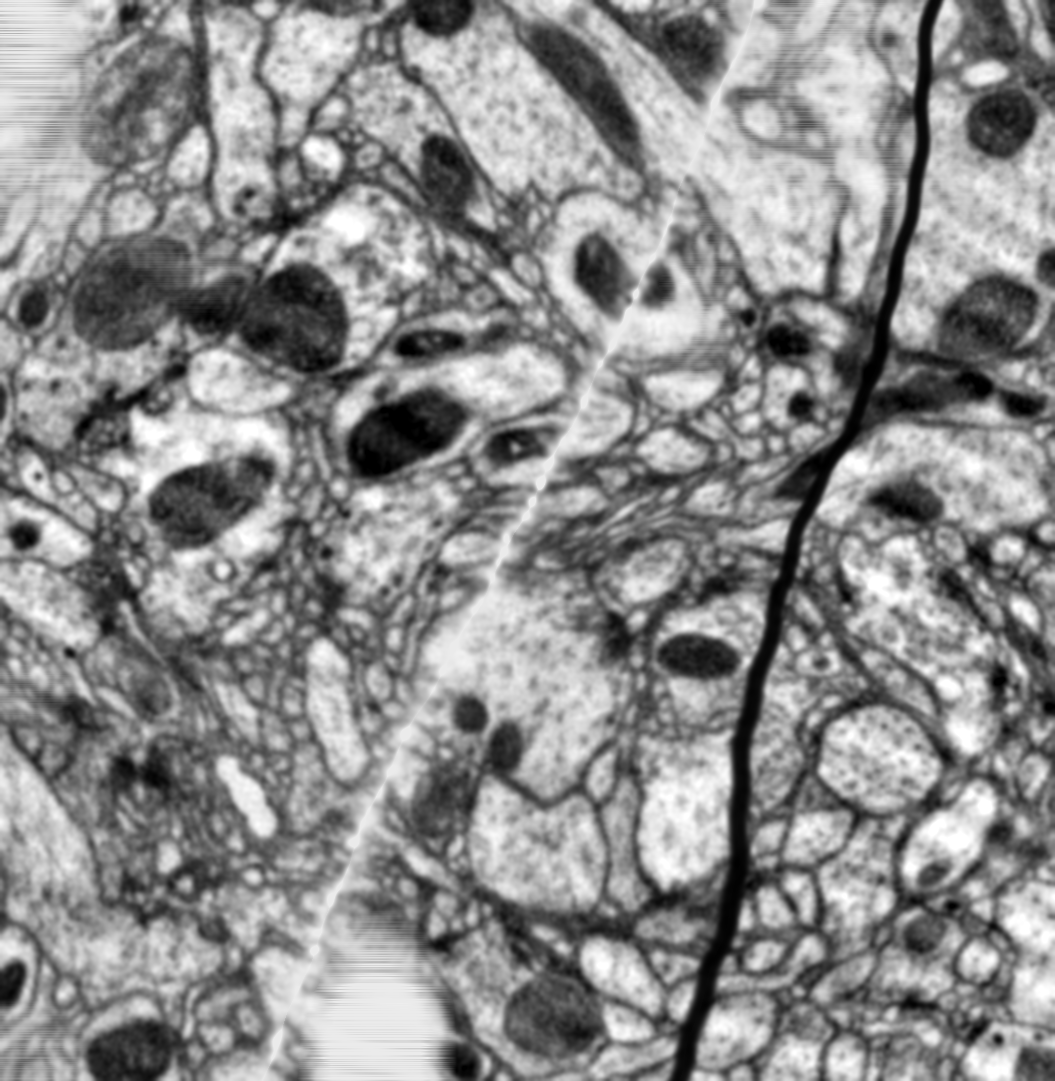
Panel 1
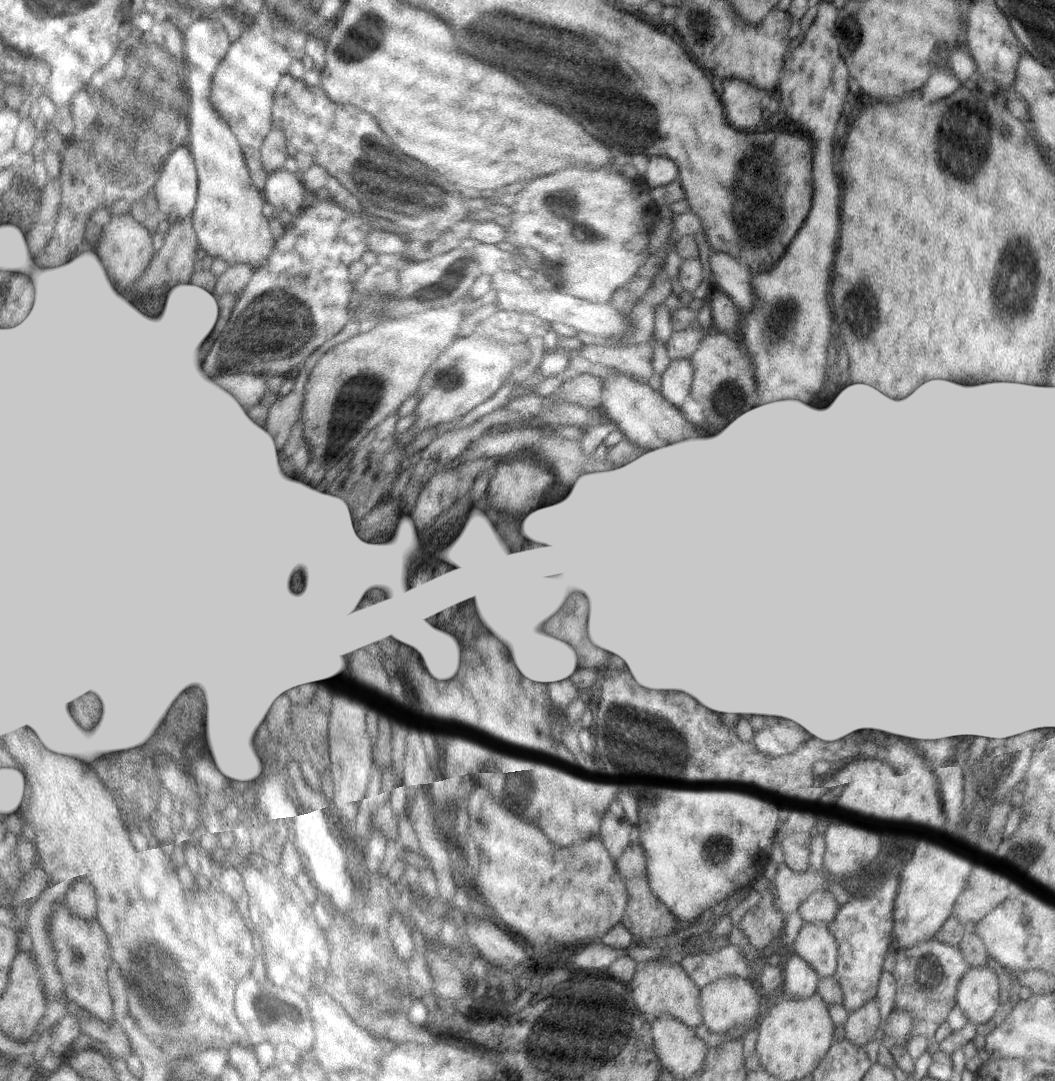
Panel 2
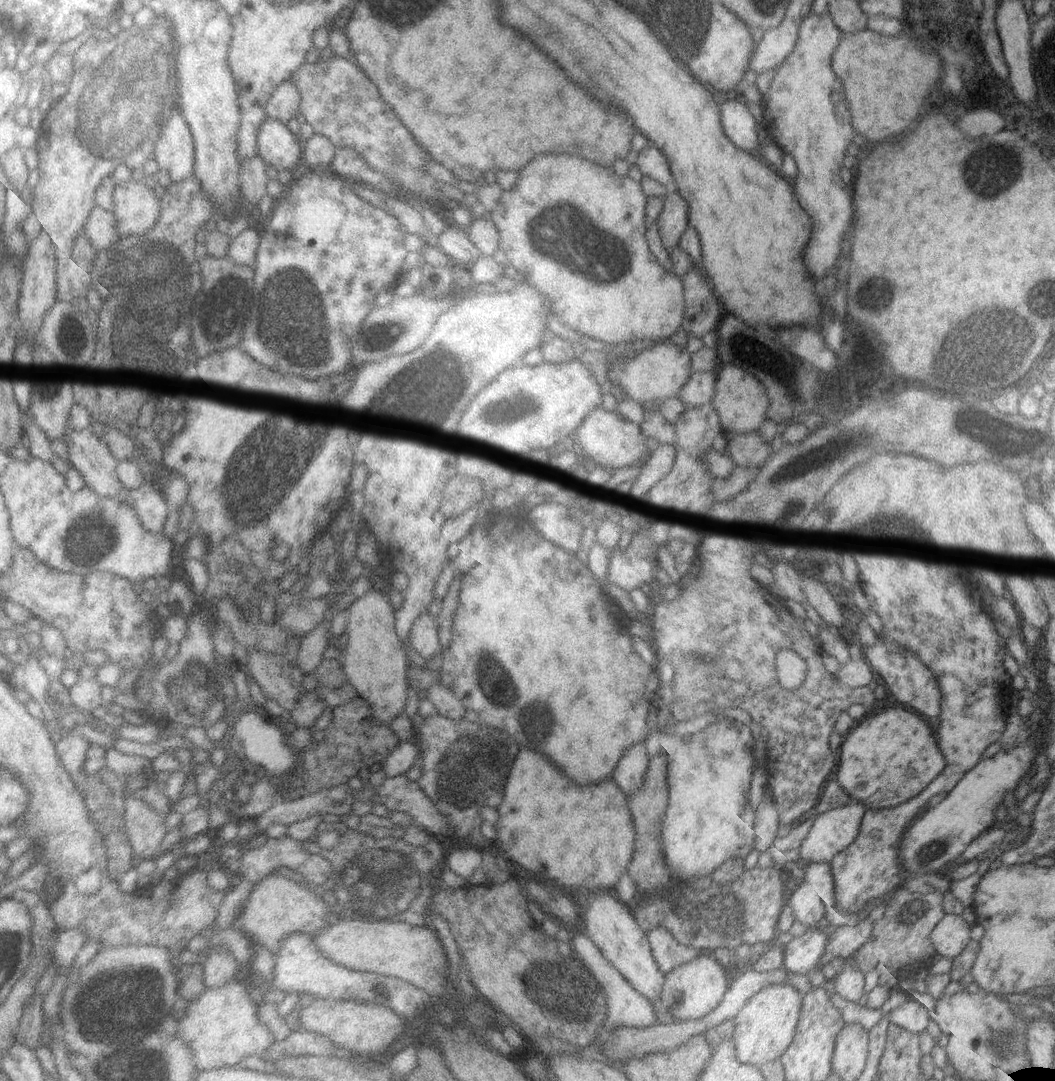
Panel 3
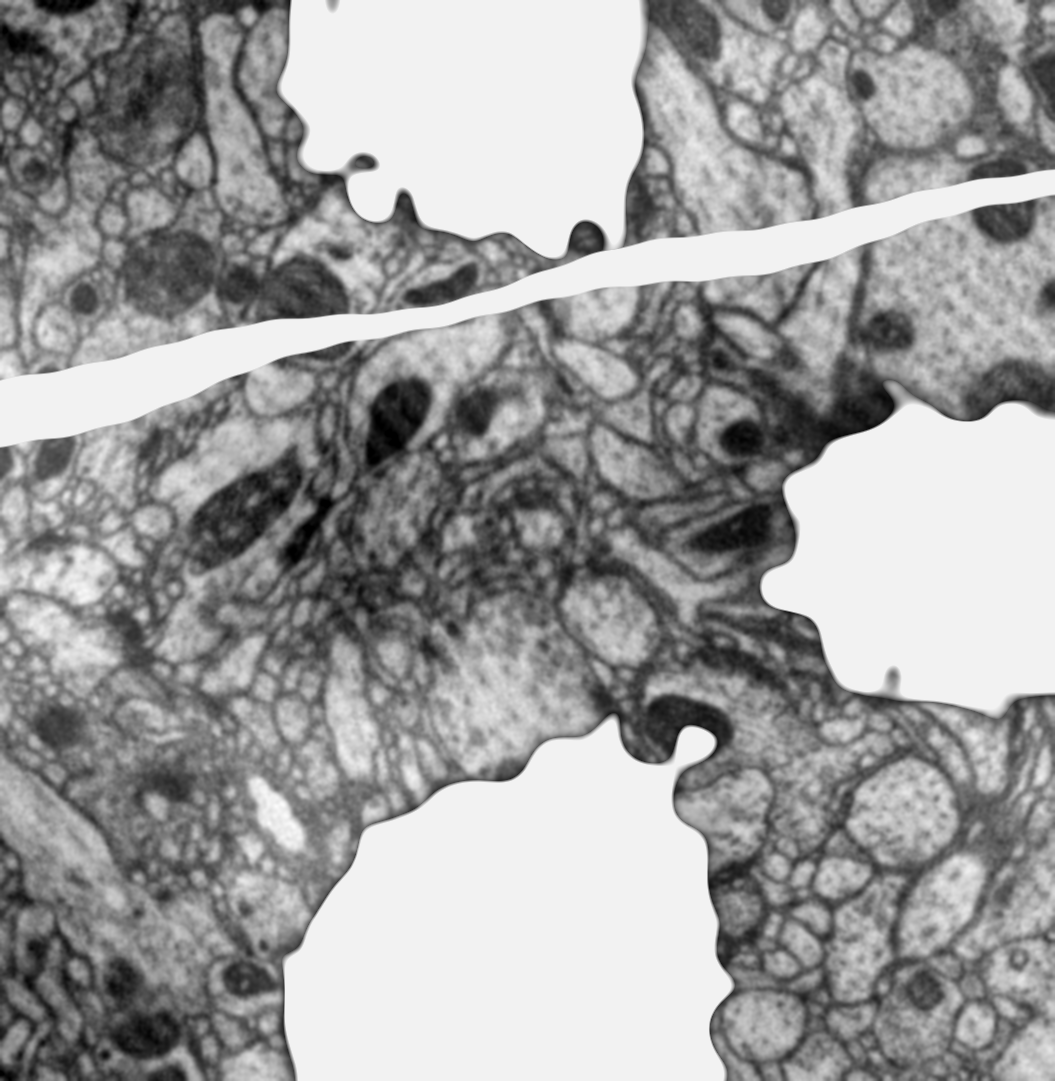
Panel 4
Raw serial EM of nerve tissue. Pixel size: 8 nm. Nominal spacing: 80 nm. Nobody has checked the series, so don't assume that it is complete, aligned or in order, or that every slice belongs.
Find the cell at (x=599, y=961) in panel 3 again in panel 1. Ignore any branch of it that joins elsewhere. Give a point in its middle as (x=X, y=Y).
(x=624, y=1025)

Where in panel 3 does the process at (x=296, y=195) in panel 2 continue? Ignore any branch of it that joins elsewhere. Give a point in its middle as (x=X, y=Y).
(x=279, y=147)

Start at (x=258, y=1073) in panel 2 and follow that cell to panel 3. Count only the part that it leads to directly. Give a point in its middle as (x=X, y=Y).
(x=220, y=970)

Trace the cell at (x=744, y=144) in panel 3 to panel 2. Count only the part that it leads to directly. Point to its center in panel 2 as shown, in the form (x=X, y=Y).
(x=745, y=105)

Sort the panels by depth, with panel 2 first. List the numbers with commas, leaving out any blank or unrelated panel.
2, 4, 1, 3

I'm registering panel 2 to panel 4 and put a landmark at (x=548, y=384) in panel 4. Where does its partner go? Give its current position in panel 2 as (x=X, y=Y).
(x=548, y=338)

